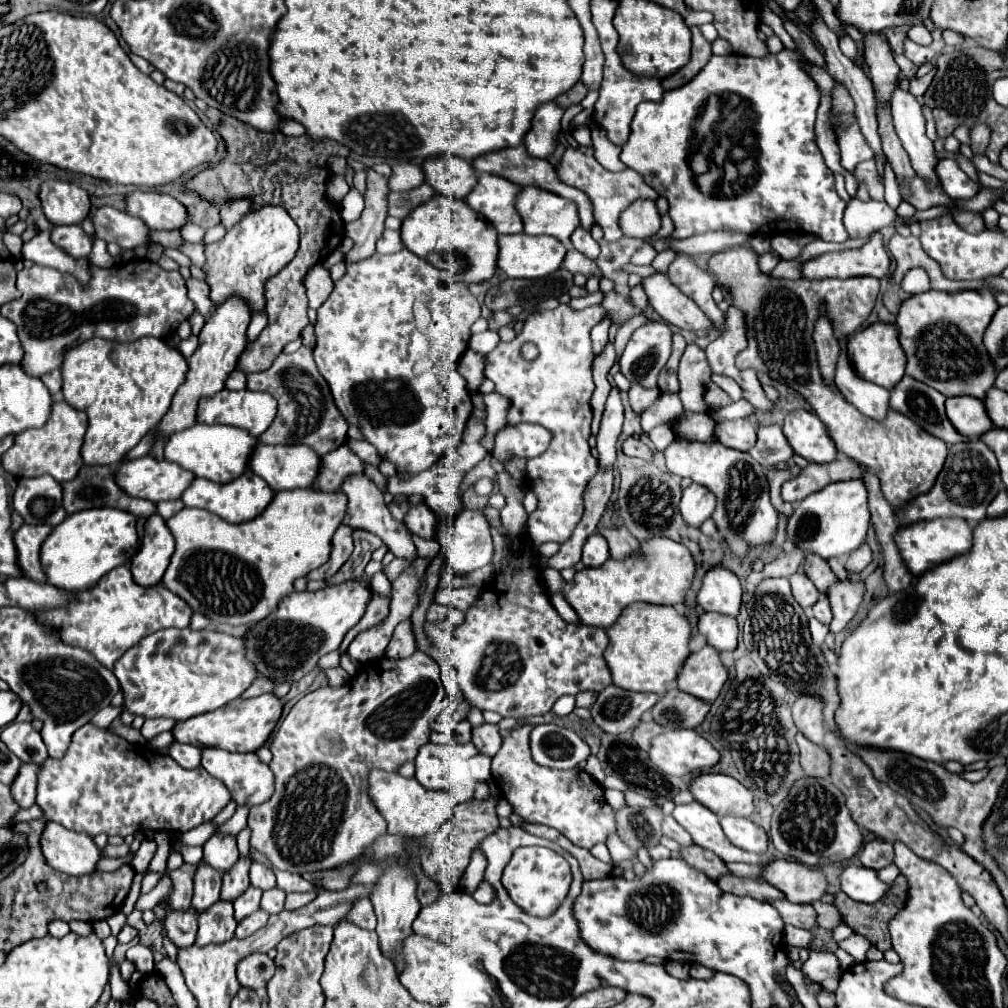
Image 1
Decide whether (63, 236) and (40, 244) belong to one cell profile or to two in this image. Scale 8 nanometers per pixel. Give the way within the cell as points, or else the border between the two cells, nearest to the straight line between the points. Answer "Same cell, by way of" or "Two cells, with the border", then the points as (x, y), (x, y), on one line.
Two cells, with the border (50, 230), (52, 242), (57, 244), (61, 251), (64, 251), (67, 255), (74, 256), (75, 259), (87, 258)

